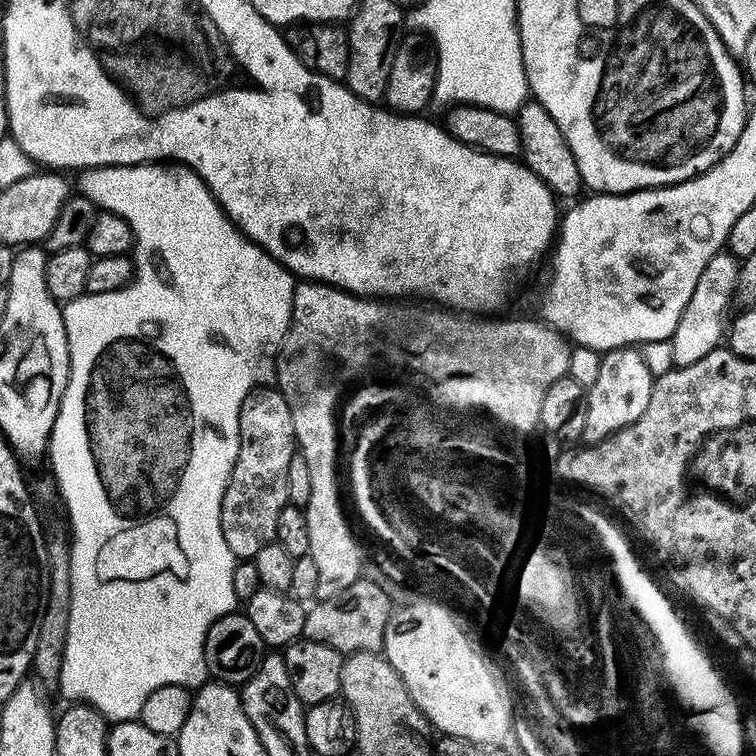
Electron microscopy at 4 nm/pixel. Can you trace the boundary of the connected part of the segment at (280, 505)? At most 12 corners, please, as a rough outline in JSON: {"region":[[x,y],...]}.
{"region":[[252,388],[222,494],[237,561],[273,543],[298,454],[290,406]]}

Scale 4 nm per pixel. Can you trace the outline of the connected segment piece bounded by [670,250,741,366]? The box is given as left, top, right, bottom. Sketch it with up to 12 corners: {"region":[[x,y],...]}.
{"region":[[741,261],[706,262],[670,341],[673,365],[721,347]]}

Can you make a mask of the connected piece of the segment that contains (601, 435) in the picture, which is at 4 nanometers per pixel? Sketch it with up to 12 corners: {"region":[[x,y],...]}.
{"region":[[612,348],[587,389],[585,445],[642,418],[654,371]]}

